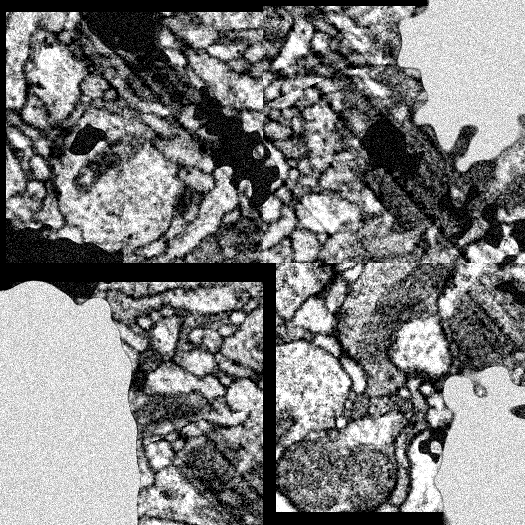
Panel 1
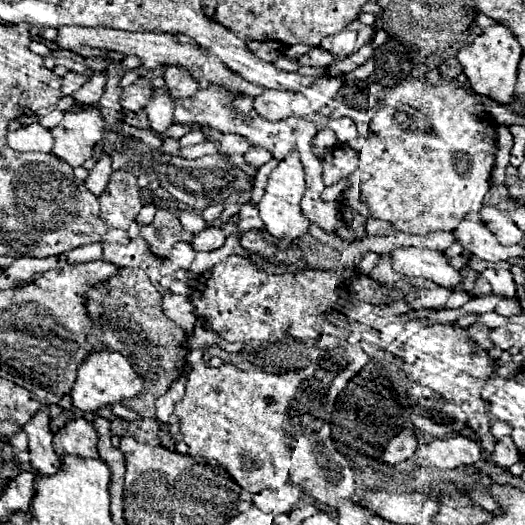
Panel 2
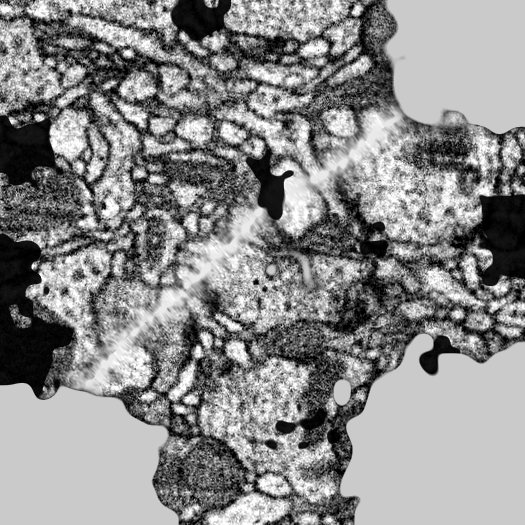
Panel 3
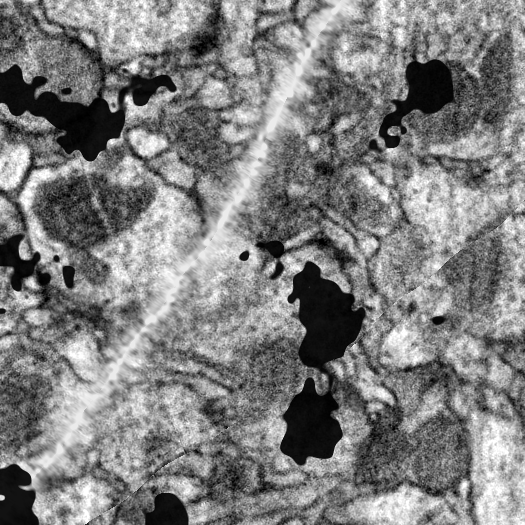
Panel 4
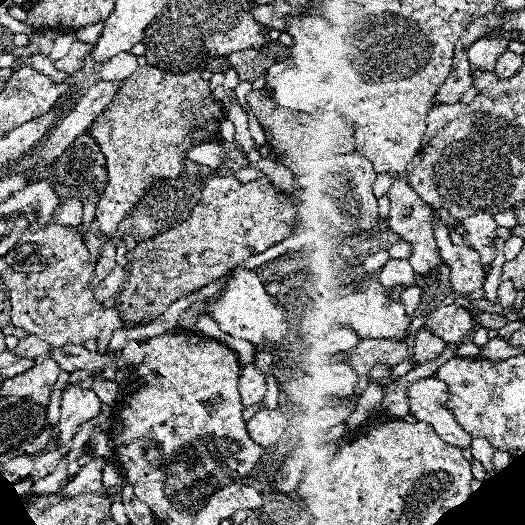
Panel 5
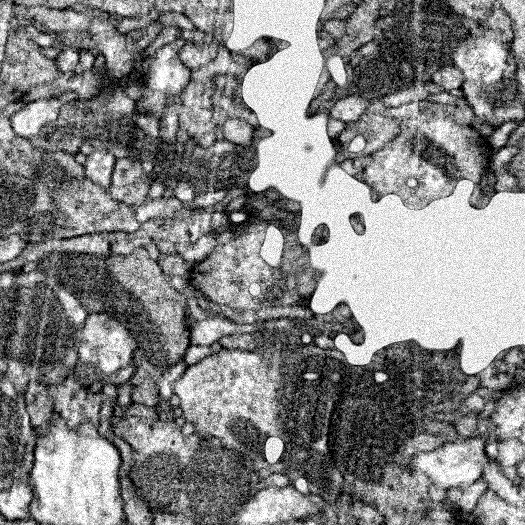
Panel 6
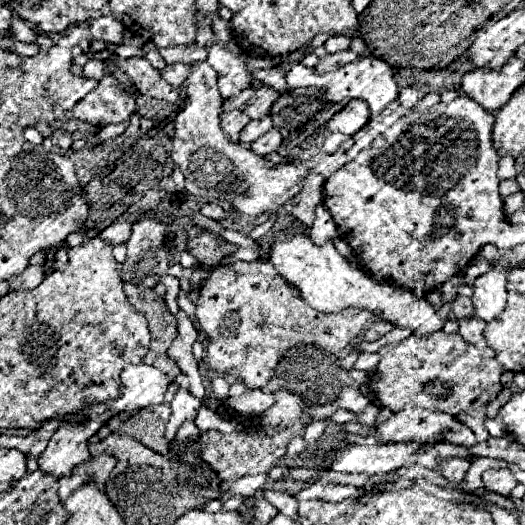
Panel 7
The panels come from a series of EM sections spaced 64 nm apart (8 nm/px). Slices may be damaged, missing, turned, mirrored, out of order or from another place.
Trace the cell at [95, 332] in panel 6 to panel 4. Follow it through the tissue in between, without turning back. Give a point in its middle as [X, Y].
[474, 362]

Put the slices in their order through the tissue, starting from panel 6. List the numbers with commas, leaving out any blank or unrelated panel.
6, 1, 2, 3, 5, 4, 7

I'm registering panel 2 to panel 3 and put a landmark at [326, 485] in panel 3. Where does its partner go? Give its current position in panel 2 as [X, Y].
[322, 478]

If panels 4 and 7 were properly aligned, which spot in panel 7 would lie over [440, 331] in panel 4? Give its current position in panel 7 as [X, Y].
[97, 385]

